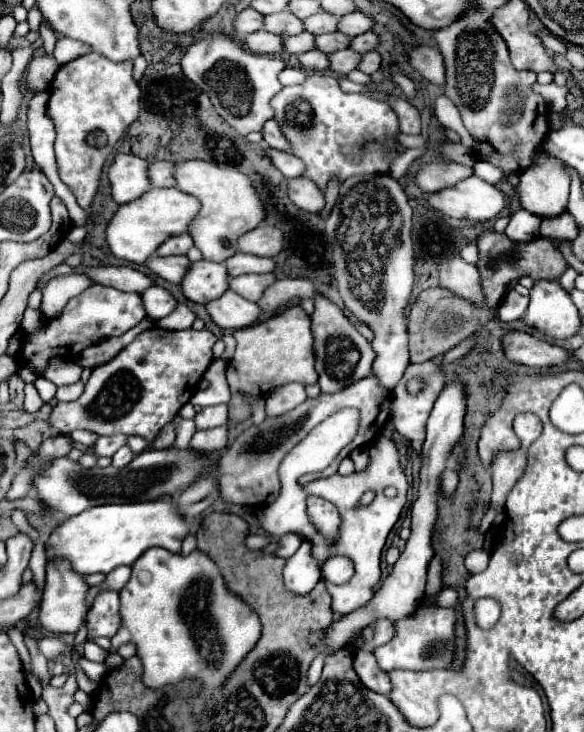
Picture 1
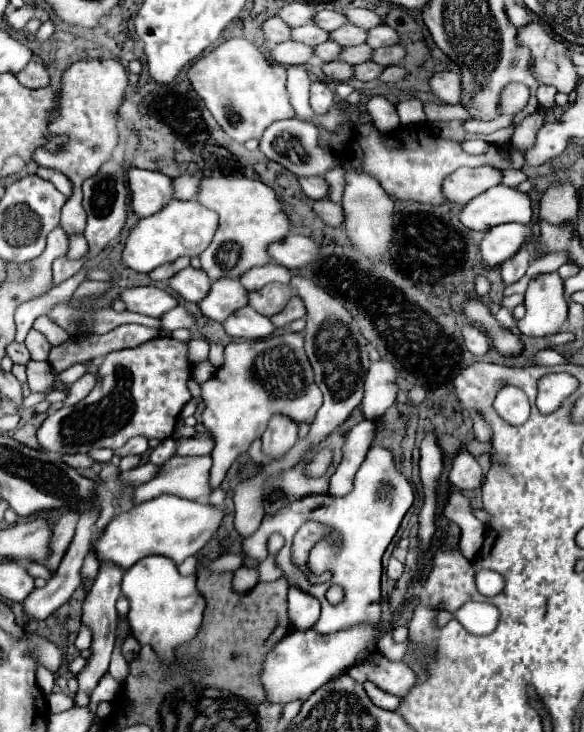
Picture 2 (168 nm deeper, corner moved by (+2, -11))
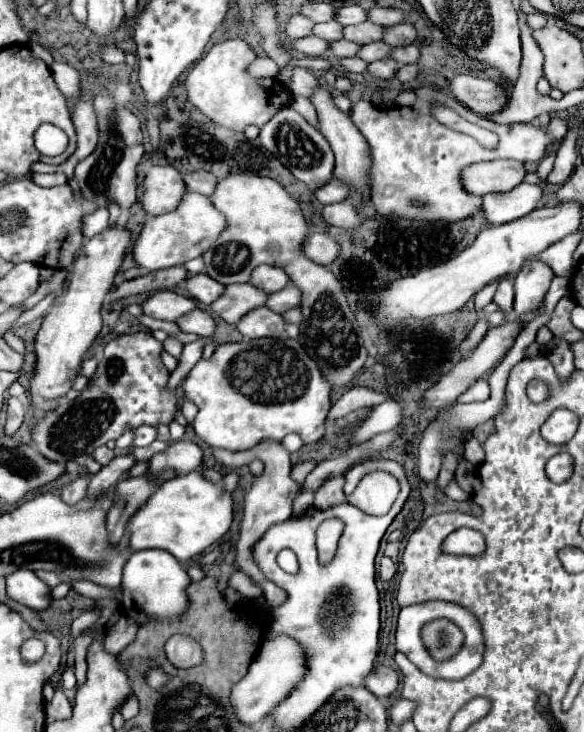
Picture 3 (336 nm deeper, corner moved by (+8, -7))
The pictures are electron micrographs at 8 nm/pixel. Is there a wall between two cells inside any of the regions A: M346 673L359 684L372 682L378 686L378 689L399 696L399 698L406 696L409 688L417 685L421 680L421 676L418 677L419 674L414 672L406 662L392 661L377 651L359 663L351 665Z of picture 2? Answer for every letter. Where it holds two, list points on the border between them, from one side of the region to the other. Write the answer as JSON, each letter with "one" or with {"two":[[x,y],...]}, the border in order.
{"A":"one"}

